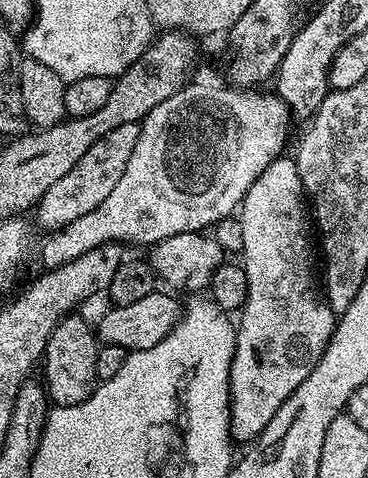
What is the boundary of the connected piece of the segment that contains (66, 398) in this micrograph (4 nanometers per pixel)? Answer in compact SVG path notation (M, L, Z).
M77 314L63 316L56 323L50 338L46 342L46 350L42 357L44 377L42 383L48 393L49 401L55 407L78 406L78 402L86 402L98 383L96 379L96 349L98 336L92 328Z

